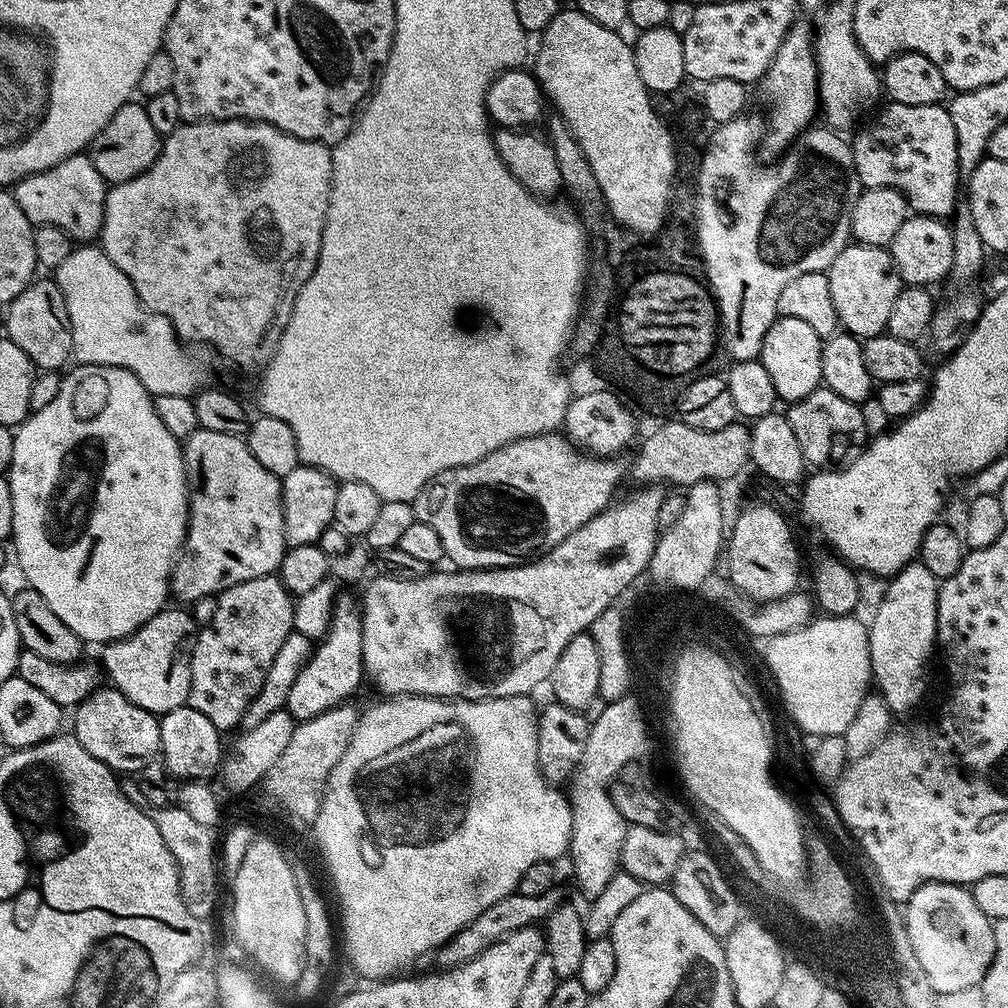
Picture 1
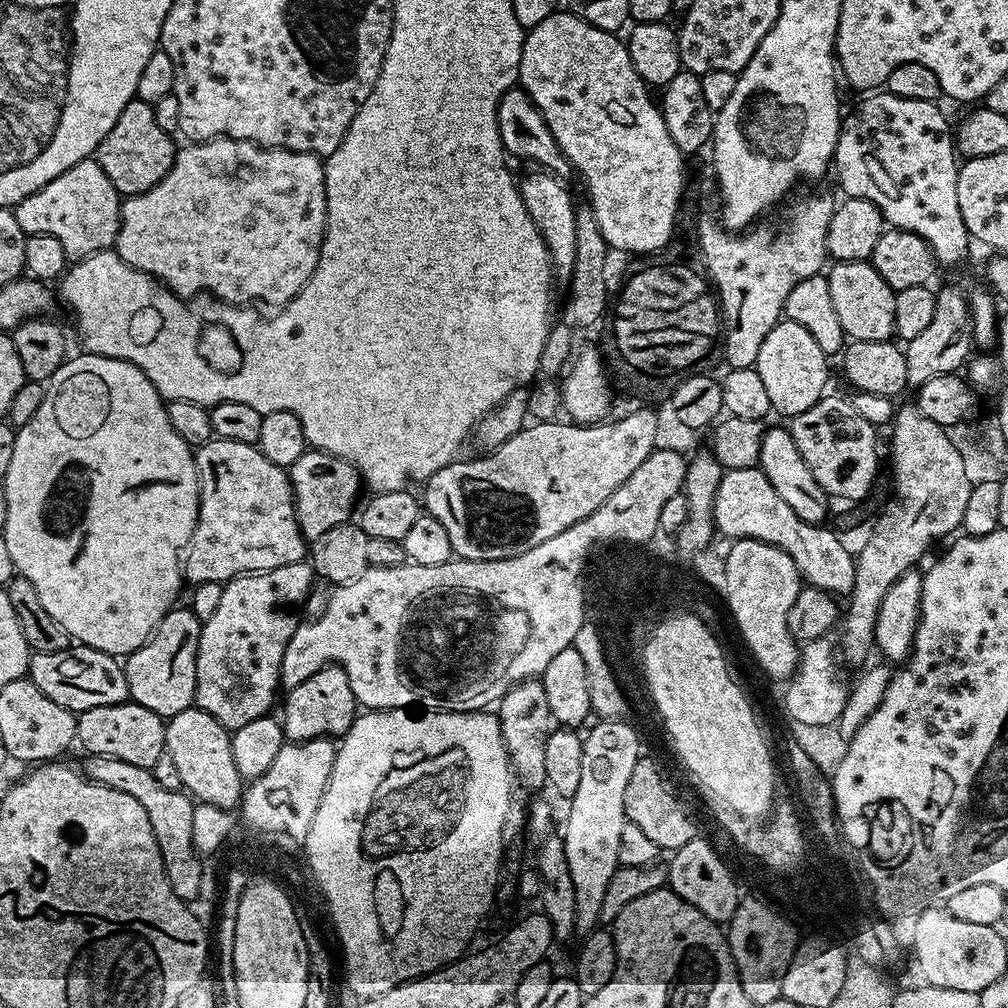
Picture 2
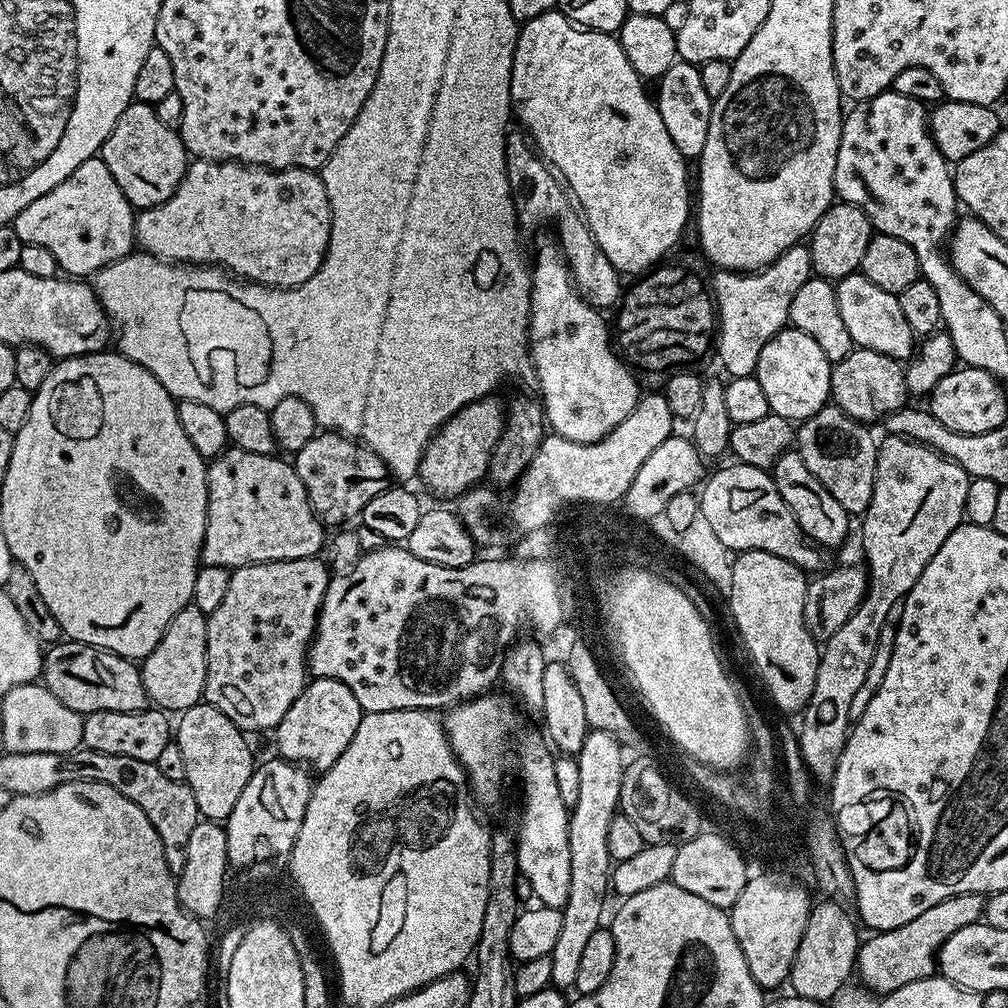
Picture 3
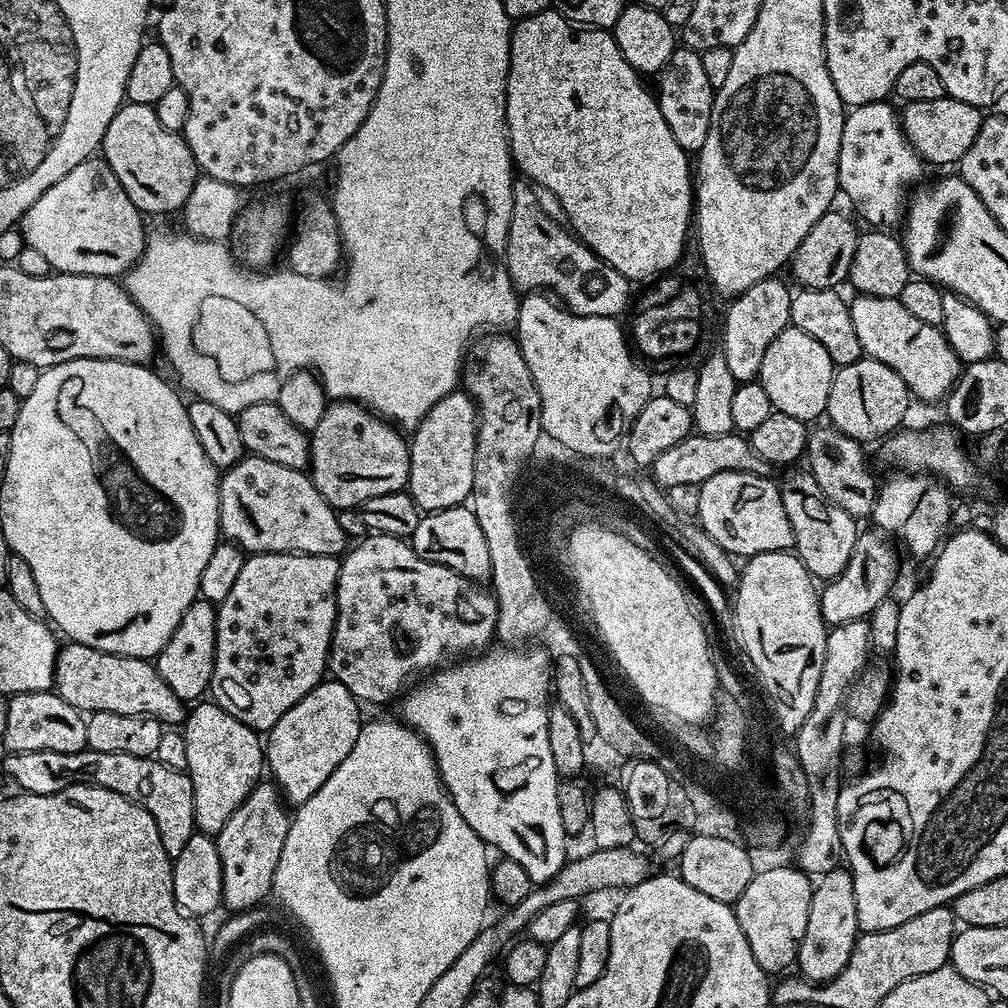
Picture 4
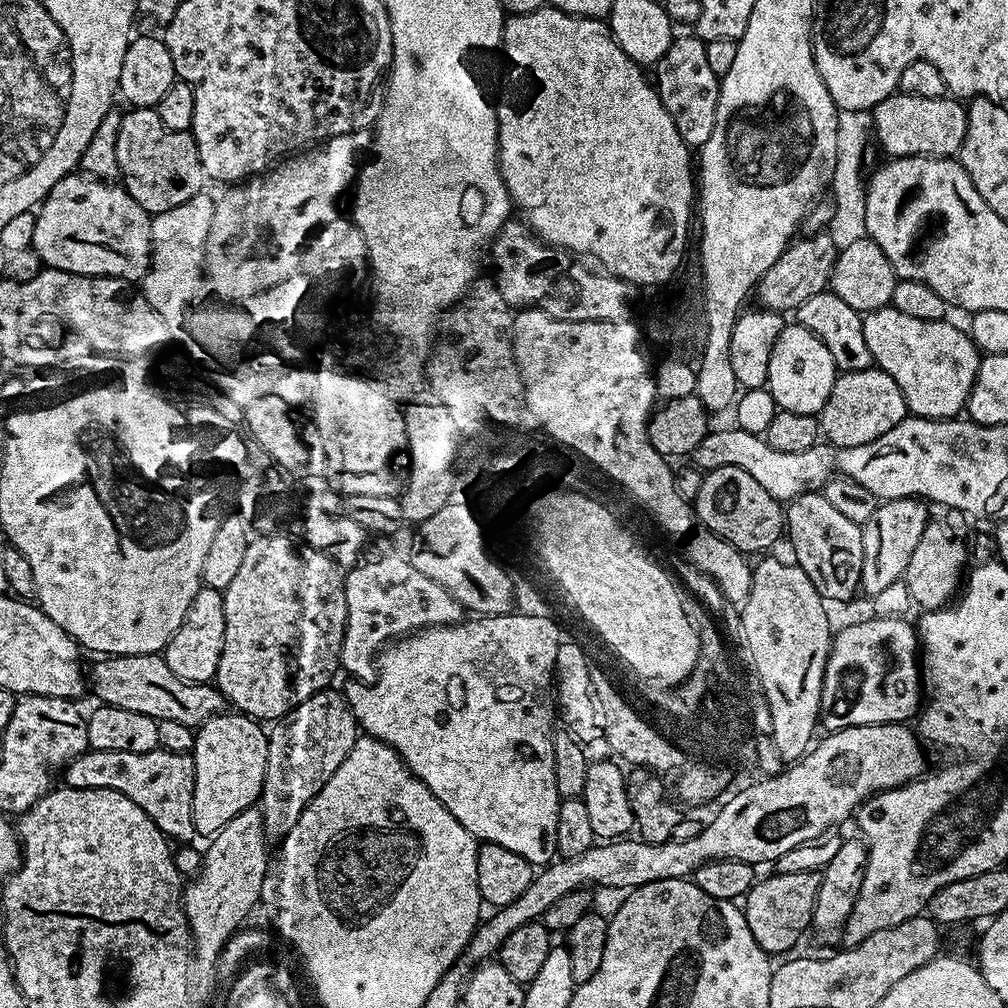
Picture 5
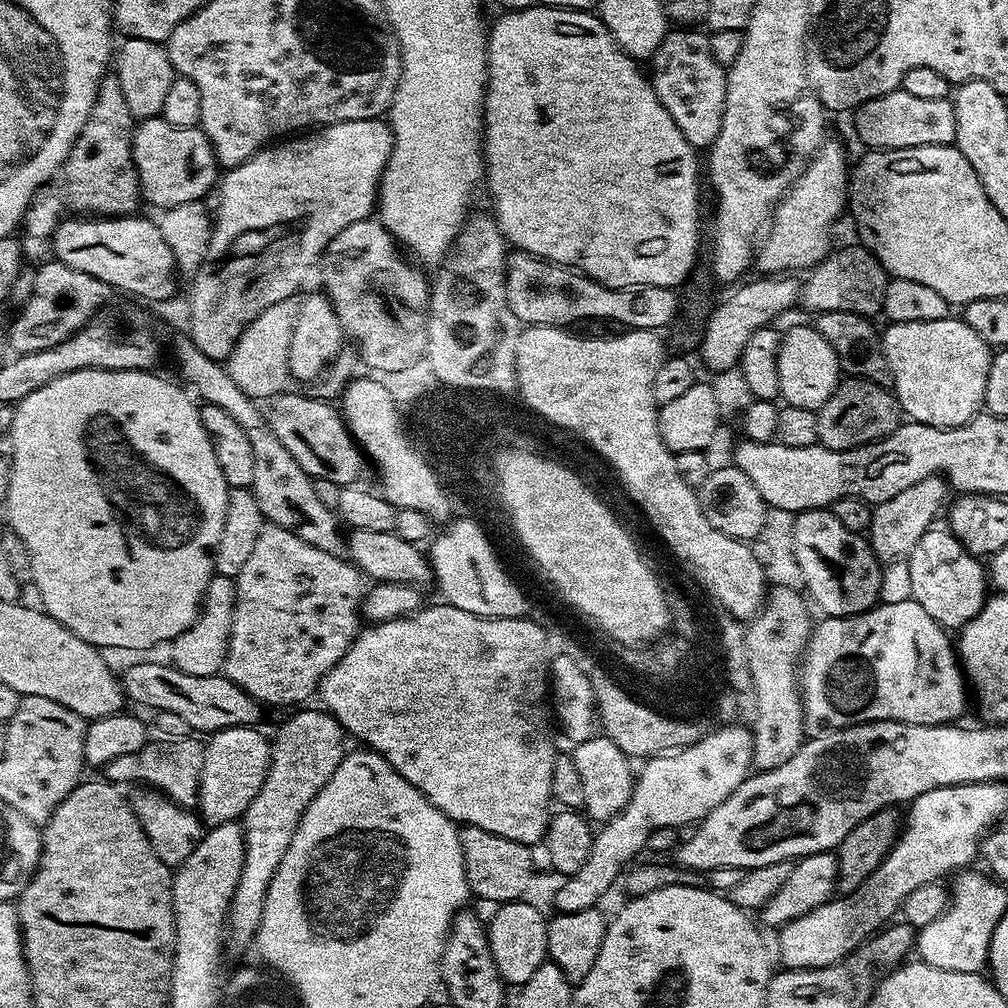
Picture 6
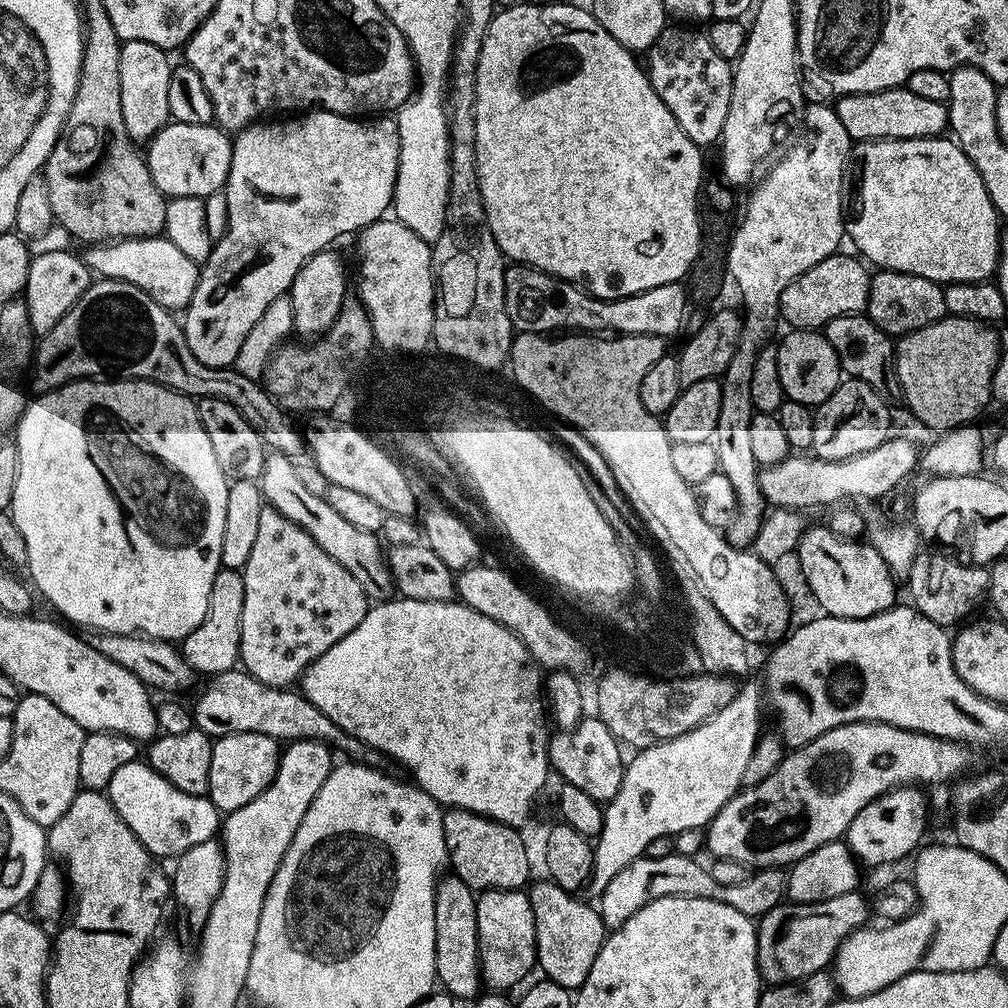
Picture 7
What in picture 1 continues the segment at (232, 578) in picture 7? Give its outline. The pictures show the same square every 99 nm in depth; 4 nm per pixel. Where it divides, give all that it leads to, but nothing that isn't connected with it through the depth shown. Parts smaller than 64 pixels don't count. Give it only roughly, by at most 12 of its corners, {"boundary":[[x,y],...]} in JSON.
{"boundary":[[165,607],[103,645],[103,671],[163,714],[190,694],[191,611]]}

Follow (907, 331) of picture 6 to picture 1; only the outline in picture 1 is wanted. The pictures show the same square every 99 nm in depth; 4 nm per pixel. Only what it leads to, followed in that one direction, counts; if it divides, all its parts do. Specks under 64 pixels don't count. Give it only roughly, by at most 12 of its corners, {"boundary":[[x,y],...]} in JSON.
{"boundary":[[849,243],[827,273],[843,331],[881,335],[902,287],[891,251]]}

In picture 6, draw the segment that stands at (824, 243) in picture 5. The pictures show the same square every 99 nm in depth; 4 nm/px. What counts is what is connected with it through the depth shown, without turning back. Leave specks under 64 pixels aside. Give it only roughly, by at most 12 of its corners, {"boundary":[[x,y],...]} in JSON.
{"boundary":[[792,274],[748,280],[717,303],[698,356],[737,367],[750,334],[797,307]]}

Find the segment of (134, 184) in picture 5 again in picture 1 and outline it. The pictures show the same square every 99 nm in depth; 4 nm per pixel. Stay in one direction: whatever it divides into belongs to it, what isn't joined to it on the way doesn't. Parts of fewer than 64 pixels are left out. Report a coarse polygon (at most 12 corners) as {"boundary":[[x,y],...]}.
{"boundary":[[143,103],[123,104],[92,139],[109,185],[138,178],[162,137]]}

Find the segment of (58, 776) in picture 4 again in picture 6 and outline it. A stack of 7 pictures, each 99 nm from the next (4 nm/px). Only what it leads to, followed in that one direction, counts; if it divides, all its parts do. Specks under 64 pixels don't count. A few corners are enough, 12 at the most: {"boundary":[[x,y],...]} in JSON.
{"boundary":[[152,738],[104,765],[103,779],[147,786],[195,809],[199,739]]}

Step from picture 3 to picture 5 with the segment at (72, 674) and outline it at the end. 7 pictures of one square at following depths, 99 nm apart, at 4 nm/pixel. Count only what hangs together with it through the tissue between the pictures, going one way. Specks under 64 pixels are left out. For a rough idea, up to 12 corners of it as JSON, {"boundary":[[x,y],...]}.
{"boundary":[[163,655],[100,658],[97,701],[195,729],[225,711]]}

